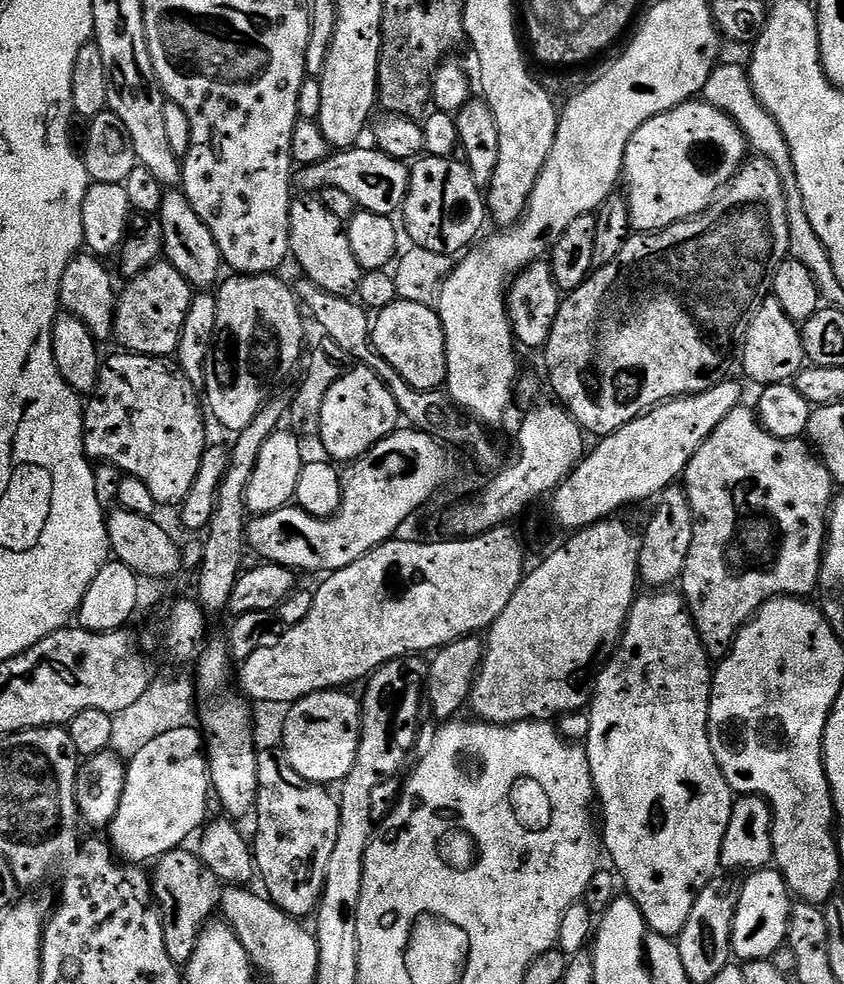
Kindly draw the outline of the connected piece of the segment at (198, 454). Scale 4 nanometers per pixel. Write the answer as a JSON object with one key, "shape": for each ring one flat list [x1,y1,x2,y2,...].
{"shape":[[119,354,120,356,112,356,103,361,100,365,100,377,98,378,98,382,96,383,96,388,92,393,87,397,86,407,84,410,84,454,88,457,89,461,92,462,103,462,105,464,113,464,114,466,118,466,120,468,121,473,124,476,133,476,134,478,138,478,138,482,146,482,146,486,150,489,150,494,154,494,154,498,156,499,157,505,159,504,170,504,179,506,183,504,184,499,186,498,186,494,190,494,190,486,194,486,194,478,198,478,198,466,202,462,202,454,204,453,204,449,206,447,206,441,204,441,204,416,206,420,206,412,202,407,202,400,198,397,198,389,182,375,181,372,178,371,177,365,175,363,169,362,164,358,153,358,150,356,137,356,135,354]]}

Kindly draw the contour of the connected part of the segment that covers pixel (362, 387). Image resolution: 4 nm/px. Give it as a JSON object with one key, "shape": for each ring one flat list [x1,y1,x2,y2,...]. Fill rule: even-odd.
{"shape":[[352,366,330,386,326,393,326,402,322,402,322,422,318,443,329,452,333,461,351,462,366,454,382,438,396,431,402,417,398,410,398,402,394,402,394,394,386,390,382,378,374,374,374,370]]}

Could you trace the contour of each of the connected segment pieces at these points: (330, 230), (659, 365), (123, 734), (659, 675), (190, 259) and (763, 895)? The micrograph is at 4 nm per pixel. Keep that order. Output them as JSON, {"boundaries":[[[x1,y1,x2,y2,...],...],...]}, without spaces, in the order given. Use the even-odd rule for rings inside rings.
{"boundaries":[[[312,194,293,199,290,210,290,256,310,282,322,286,330,294,348,296,360,286,362,275,354,250,350,250,350,238,345,221,334,218,322,201]],[[745,159,732,180,724,185,705,212,700,212,697,216,691,216,689,220,683,220,669,228,663,228,660,232,629,235,626,246,618,250,618,258,614,258,614,262,595,269,587,280,583,280,574,291,563,297,558,318,554,320,554,330,550,330,550,338,543,346,542,355,544,364,548,367,548,380,552,383,552,392,557,396,553,397,567,410,568,415,580,423,585,433,592,435,593,432,596,438,609,436,611,432,618,431,622,426,626,426,667,400,705,392,729,379,728,363,731,360,733,363,738,341,743,337,757,308,770,295,775,272,789,255,786,184,780,180,778,172,768,160,753,159]],[[191,673,176,674,172,678,153,679,146,694,128,706,123,712,113,715,113,733,111,734,111,751,123,760,132,759,142,747,152,742,158,735,169,730,180,729,189,723,192,704,196,699,195,679]],[[652,590,644,596,637,595,632,604,632,612,624,623,624,632,620,635,620,643,615,652,608,657,608,663,596,675,592,690,592,702,587,709,588,744,586,751,590,762,590,774,596,787,595,799,598,808,604,811,604,828,602,824,602,848,608,851,612,859,611,867,618,873,619,879,626,887,627,895,642,910,642,918,658,934,669,938,679,937,686,926,686,918,690,918,690,910,694,910,694,902,698,894,711,880,717,879,721,871,720,851,722,838,726,834,726,826,730,826,730,814,734,803,734,793,726,782,718,762,714,758,714,750,710,750,710,734,708,733,708,715,710,714,710,698,712,697,713,665,708,665,709,653,696,633,696,624,692,621,692,613,686,610,683,595,676,590]],[[165,191,158,219,164,235,163,259,172,264,174,270,178,270,178,274,182,274,182,278,186,278,186,282,192,285,193,289,215,289,221,279,220,251,214,242,214,234,210,234,210,230,206,230,206,222,202,222,202,218,198,218,198,214,194,214,194,206,190,206,183,191]],[[769,866,747,873,744,885,739,885,738,906,732,923,732,954,737,961,772,960,788,939,788,919,792,913,794,897,789,892,782,874]]]}

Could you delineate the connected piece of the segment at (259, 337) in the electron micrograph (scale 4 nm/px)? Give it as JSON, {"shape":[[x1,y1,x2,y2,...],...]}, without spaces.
{"shape":[[236,274,231,277,233,280,225,279,215,293,218,326,212,354,204,368,203,391,208,392,206,408,211,419,213,416,229,434,246,430,254,422,273,395,272,387,286,379,295,370,296,363,298,368,306,352,305,313,295,291,278,277,276,274]]}

